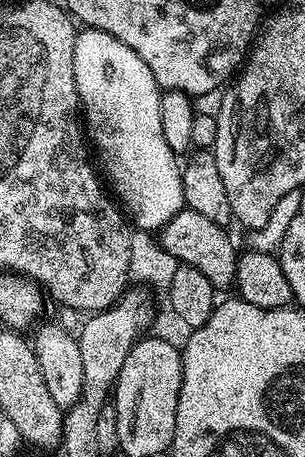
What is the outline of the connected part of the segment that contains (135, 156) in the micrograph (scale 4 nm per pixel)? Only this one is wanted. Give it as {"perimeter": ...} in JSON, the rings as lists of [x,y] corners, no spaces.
{"perimeter":[[[95,27],[80,30],[75,36],[73,77],[77,81],[77,93],[79,102],[82,104],[81,111],[85,116],[85,127],[89,132],[94,154],[97,159],[99,154],[98,162],[101,164],[102,174],[105,179],[107,174],[106,182],[109,187],[111,182],[110,190],[114,198],[121,204],[126,218],[138,230],[150,233],[162,231],[172,217],[184,210],[185,204],[180,160],[175,151],[169,149],[169,141],[165,141],[165,133],[161,133],[159,82],[155,80],[153,73],[149,73],[149,65],[145,65],[145,61],[141,61],[141,57],[137,57],[137,53],[133,53],[133,49],[125,45],[125,41],[99,31]]]}

